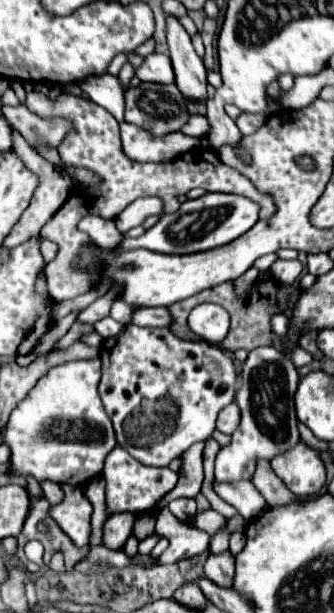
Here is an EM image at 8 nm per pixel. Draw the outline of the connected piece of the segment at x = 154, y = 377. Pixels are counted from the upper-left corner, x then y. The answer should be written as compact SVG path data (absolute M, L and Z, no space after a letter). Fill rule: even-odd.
M127 324L117 336L101 344L101 384L99 394L113 422L117 442L133 458L147 466L163 468L179 458L191 444L211 438L217 414L233 402L237 392L237 374L233 362L209 342L191 342L175 336L169 328L141 328ZM143 400L159 404L157 408L139 408Z

